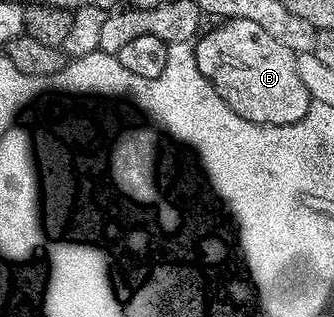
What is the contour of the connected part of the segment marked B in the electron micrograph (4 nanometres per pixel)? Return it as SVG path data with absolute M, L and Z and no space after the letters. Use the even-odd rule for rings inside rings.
M228 20L220 25L220 28L215 28L212 32L204 31L194 41L195 57L201 74L205 74L205 78L215 87L220 98L233 111L241 114L241 118L254 124L298 124L301 118L307 116L313 101L309 90L305 90L305 82L301 82L301 74L297 74L296 53L291 52L289 46L277 42L273 34L261 30L257 22Z

